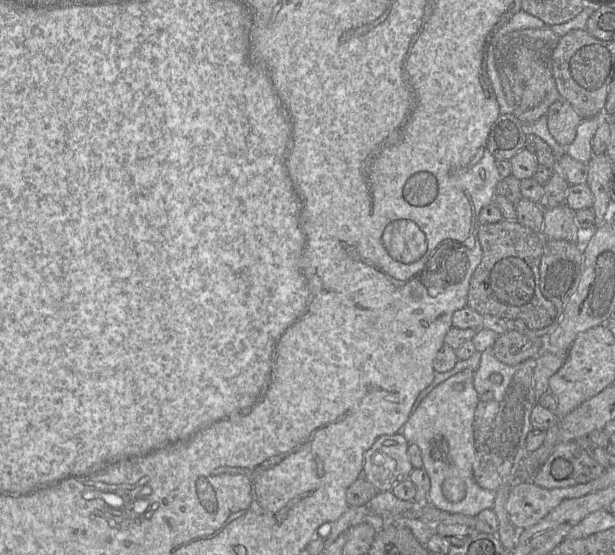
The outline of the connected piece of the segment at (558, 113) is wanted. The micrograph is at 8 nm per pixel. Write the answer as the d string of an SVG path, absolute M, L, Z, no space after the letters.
M561 96L550 105L546 116L548 129L556 142L563 148L569 146L574 141L577 127L583 118Z

